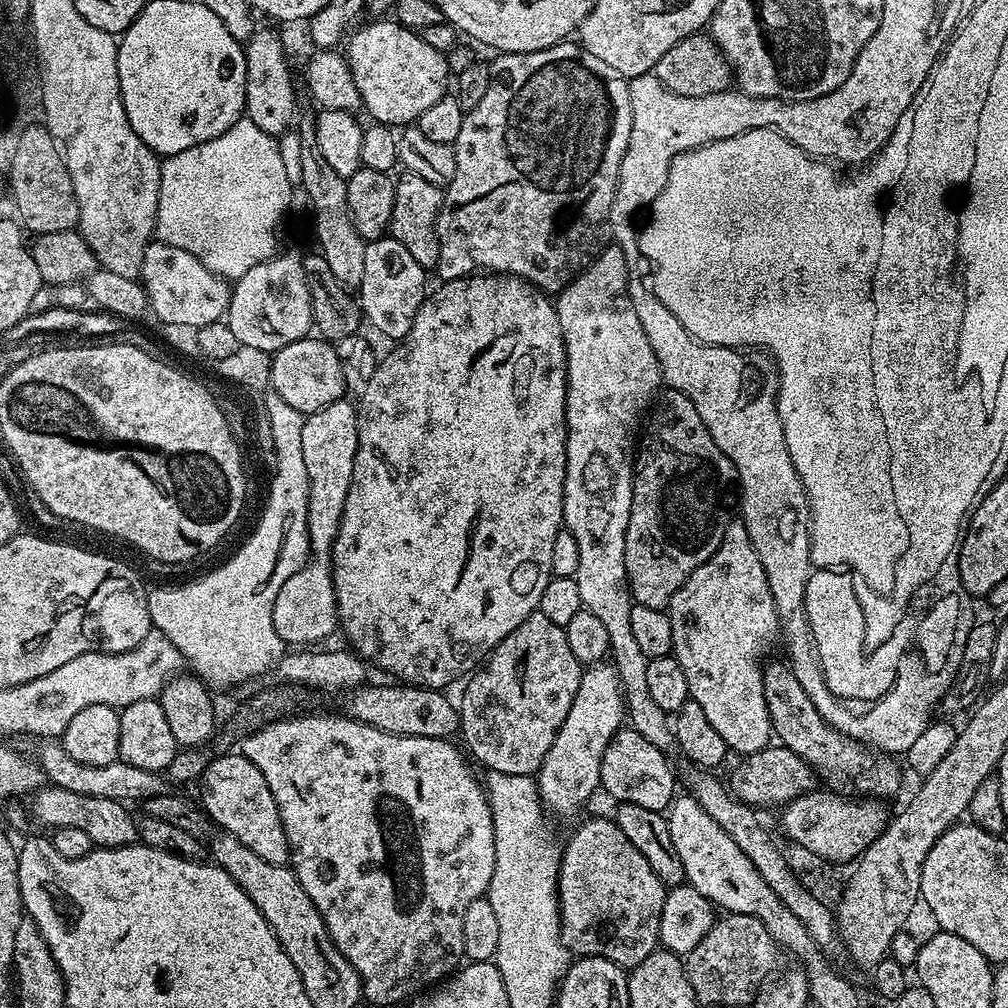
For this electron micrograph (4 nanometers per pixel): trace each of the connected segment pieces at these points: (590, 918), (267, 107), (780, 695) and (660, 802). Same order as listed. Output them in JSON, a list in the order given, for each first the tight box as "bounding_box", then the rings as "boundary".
[{"bounding_box":[558,819,666,970],"boundary":[[[615,819],[588,820],[576,832],[562,860],[562,879],[558,889],[560,919],[566,940],[580,956],[605,956],[625,970],[635,968],[642,958],[655,952],[660,943],[660,919],[666,886],[650,870],[650,862],[630,846]]]},{"bounding_box":[244,31,296,138],"boundary":[[[253,31],[251,40],[247,41],[244,48],[246,58],[246,98],[244,99],[244,111],[247,119],[258,126],[266,135],[279,138],[293,127],[296,116],[296,90],[292,86],[292,74],[288,70],[288,62],[284,58],[284,46],[272,32]]]},{"bounding_box":[762,663,896,794],"boundary":[[[787,663],[763,665],[764,677],[762,678],[762,690],[766,698],[766,710],[772,719],[773,733],[780,736],[779,743],[785,748],[794,750],[803,758],[811,768],[815,768],[821,777],[824,776],[856,776],[857,793],[860,794],[884,794],[896,784],[896,772],[892,768],[876,769],[868,761],[869,753],[857,741],[844,735],[843,731],[828,728],[829,721],[820,715],[820,711],[814,706],[802,690],[802,682],[792,673]]]},{"bounding_box":[600,726,676,813],"boundary":[[[622,726],[610,738],[600,762],[600,788],[613,796],[613,801],[663,813],[674,799],[676,780],[672,777],[669,757],[648,742],[631,726]]]}]

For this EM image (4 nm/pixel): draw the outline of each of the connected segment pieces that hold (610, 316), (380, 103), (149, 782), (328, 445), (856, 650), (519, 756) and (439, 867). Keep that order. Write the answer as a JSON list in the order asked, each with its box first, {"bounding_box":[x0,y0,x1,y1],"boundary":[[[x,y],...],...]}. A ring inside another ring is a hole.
[{"bounding_box":[554,242,662,693],"boundary":[[[615,242],[609,243],[600,253],[598,258],[588,269],[561,290],[555,297],[554,307],[556,309],[556,317],[558,318],[558,326],[562,332],[564,339],[564,365],[566,366],[566,410],[564,411],[564,421],[566,422],[566,478],[564,479],[564,522],[563,527],[574,536],[574,542],[578,544],[578,570],[575,574],[575,582],[578,586],[578,594],[583,608],[590,610],[590,614],[595,614],[602,622],[602,626],[606,626],[606,632],[610,634],[610,660],[614,665],[616,673],[620,676],[621,685],[629,693],[644,692],[646,686],[646,666],[648,665],[648,657],[642,654],[642,649],[639,648],[638,642],[634,642],[634,630],[630,630],[630,610],[634,603],[632,592],[628,588],[628,575],[626,574],[626,526],[630,522],[630,502],[632,501],[632,474],[634,471],[634,449],[638,444],[638,433],[642,428],[642,421],[645,419],[646,413],[651,409],[658,393],[662,388],[660,378],[660,367],[658,366],[658,358],[654,358],[654,350],[650,350],[650,340],[646,338],[646,332],[642,330],[642,324],[638,322],[638,316],[634,314],[632,303],[628,300],[628,267],[626,266],[626,254],[622,254],[622,250]]]},{"bounding_box":[354,18,450,126],"boundary":[[[392,18],[377,19],[365,23],[365,28],[356,36],[356,60],[354,56],[354,75],[360,91],[363,107],[368,108],[371,119],[378,124],[393,126],[411,125],[429,106],[434,106],[446,94],[450,84],[450,64],[445,53],[430,39],[423,40],[419,31],[405,28]]]},{"bounding_box":[38,742,165,802],"boundary":[[[44,742],[41,744],[44,745],[41,746],[40,756],[38,756],[40,768],[45,777],[55,787],[62,790],[74,790],[74,794],[101,796],[107,800],[119,800],[121,802],[129,802],[128,800],[143,802],[156,796],[159,792],[165,791],[165,777],[161,773],[138,770],[134,766],[124,763],[121,759],[110,762],[110,766],[86,766],[82,762],[70,758],[70,754],[66,754],[63,743]]]},{"bounding_box":[272,399,357,646],"boundary":[[[347,399],[311,413],[302,428],[302,456],[309,477],[309,516],[307,526],[311,557],[298,574],[292,575],[278,590],[272,617],[278,634],[286,644],[310,646],[337,629],[336,595],[333,592],[331,553],[345,498],[351,488],[354,454],[357,453],[357,409]]]},{"bounding_box":[806,568,902,702],"boundary":[[[822,568],[813,571],[806,582],[806,618],[810,622],[810,630],[812,638],[816,643],[816,654],[820,659],[820,669],[824,675],[824,684],[831,690],[833,696],[844,700],[868,700],[864,702],[875,702],[880,697],[887,694],[895,682],[896,667],[898,660],[902,657],[900,648],[884,648],[884,652],[876,652],[872,650],[872,660],[860,660],[860,655],[866,651],[864,644],[864,628],[866,628],[866,618],[858,618],[854,614],[858,614],[858,605],[862,602],[852,602],[852,608],[856,612],[850,610],[850,604],[844,606],[844,610],[840,610],[842,606],[838,606],[838,594],[836,594],[836,586],[840,582],[840,570],[831,568]]]},{"bounding_box":[458,610,584,777],"boundary":[[[539,610],[531,612],[529,616],[522,622],[522,626],[518,626],[510,634],[506,634],[506,638],[502,638],[502,642],[498,642],[498,646],[488,653],[486,659],[477,667],[476,671],[467,677],[466,683],[463,685],[464,697],[458,700],[458,711],[460,714],[460,732],[464,740],[468,743],[467,751],[477,756],[482,763],[488,767],[489,773],[501,772],[507,776],[531,776],[535,777],[539,773],[540,767],[544,764],[546,754],[550,750],[550,746],[554,746],[554,738],[558,734],[564,719],[570,714],[570,708],[574,702],[574,698],[580,689],[580,680],[584,676],[584,668],[580,660],[574,658],[574,650],[570,650],[570,642],[566,642],[566,634],[561,625],[550,622],[550,618],[546,618],[546,614],[542,614]]]},{"bounding_box":[242,714,496,1004],"boundary":[[[293,714],[283,720],[273,720],[252,735],[243,737],[242,754],[250,758],[250,762],[254,762],[258,770],[262,770],[262,778],[266,778],[270,794],[274,794],[278,818],[282,822],[282,830],[286,830],[290,867],[298,882],[302,882],[302,890],[310,894],[310,902],[314,902],[318,914],[322,914],[334,946],[338,946],[350,966],[354,966],[354,970],[360,975],[363,999],[372,1004],[396,1004],[399,1000],[407,1002],[417,994],[431,989],[437,982],[443,981],[461,963],[464,956],[462,918],[466,914],[466,906],[487,893],[496,865],[496,831],[492,821],[489,793],[481,781],[480,784],[476,781],[471,766],[464,761],[465,753],[460,753],[452,745],[451,739],[390,734],[343,714],[304,715],[308,714]]]}]

